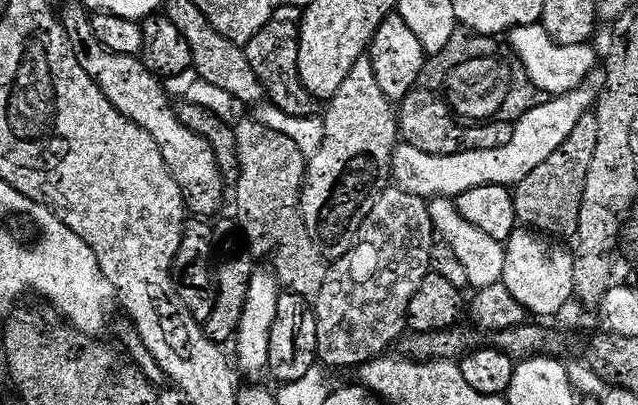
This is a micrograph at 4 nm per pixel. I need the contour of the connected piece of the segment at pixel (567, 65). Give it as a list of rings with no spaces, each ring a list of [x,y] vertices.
[[[540,24],[536,26],[520,26],[510,30],[507,41],[511,49],[517,53],[521,66],[525,69],[524,77],[532,82],[542,95],[560,96],[570,94],[572,90],[582,89],[593,69],[598,69],[599,58],[592,45],[564,46],[553,41],[552,36]]]

